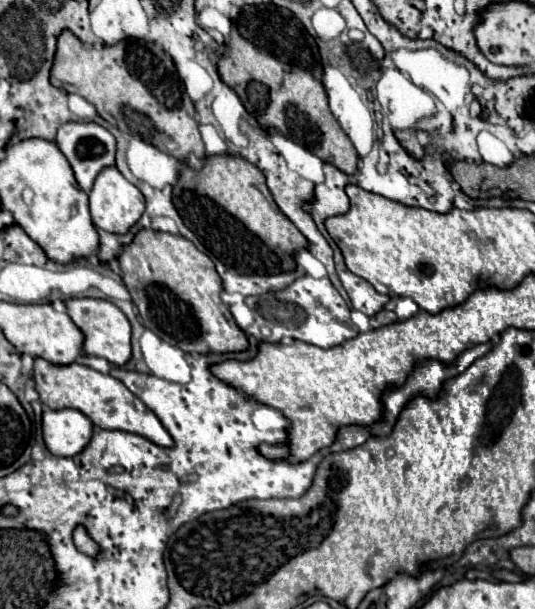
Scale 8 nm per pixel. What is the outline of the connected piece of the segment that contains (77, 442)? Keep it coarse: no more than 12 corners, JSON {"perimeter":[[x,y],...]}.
{"perimeter":[[44,406],[50,454],[76,456],[92,438],[80,410]]}

